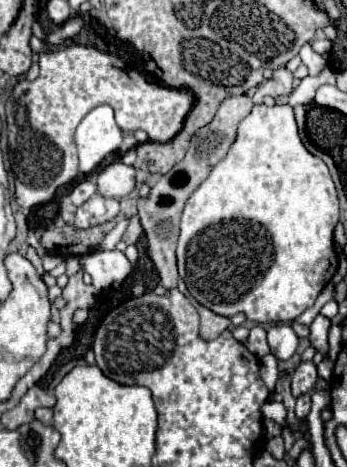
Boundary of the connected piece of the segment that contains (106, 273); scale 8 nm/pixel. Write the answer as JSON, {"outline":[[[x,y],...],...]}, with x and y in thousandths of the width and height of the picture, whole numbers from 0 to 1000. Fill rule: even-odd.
{"outline":[[[280,537],[228,555],[228,572],[262,589],[268,615],[314,619],[354,606],[372,585],[372,559],[349,537]]]}

